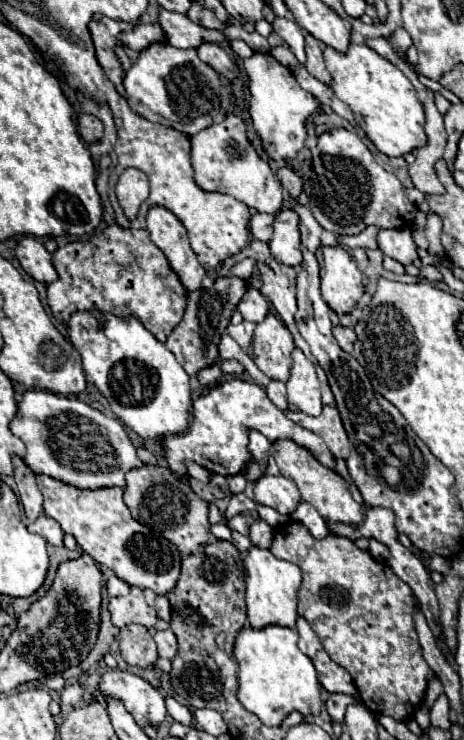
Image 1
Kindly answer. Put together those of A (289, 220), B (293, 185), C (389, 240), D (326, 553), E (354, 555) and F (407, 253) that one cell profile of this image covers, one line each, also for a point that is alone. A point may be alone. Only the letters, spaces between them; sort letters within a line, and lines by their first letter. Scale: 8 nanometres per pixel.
A
B
C F
D E

